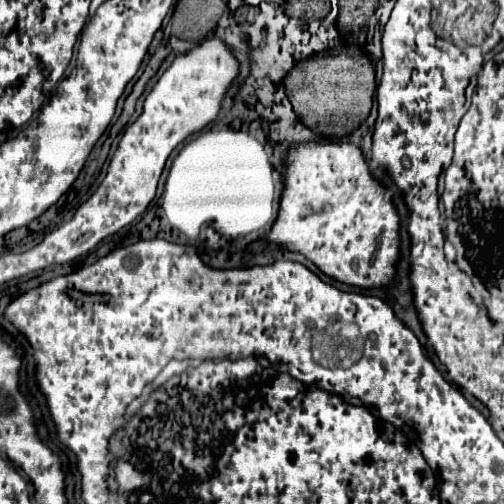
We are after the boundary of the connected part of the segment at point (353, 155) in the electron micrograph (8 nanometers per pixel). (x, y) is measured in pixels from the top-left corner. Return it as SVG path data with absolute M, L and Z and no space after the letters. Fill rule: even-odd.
M329 141L293 147L287 155L281 209L267 235L269 241L317 261L325 275L341 283L357 287L387 285L401 257L401 251L395 253L401 245L399 217L387 189L371 177L372 160L371 152L369 163L365 163L361 149L351 143Z

